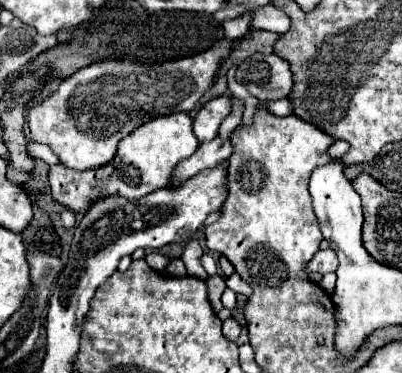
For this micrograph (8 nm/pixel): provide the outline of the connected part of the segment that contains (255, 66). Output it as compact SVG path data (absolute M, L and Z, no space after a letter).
M253 54L245 58L237 66L235 78L237 76L241 78L239 84L243 84L251 96L259 98L259 102L287 98L293 86L289 64L277 54Z

